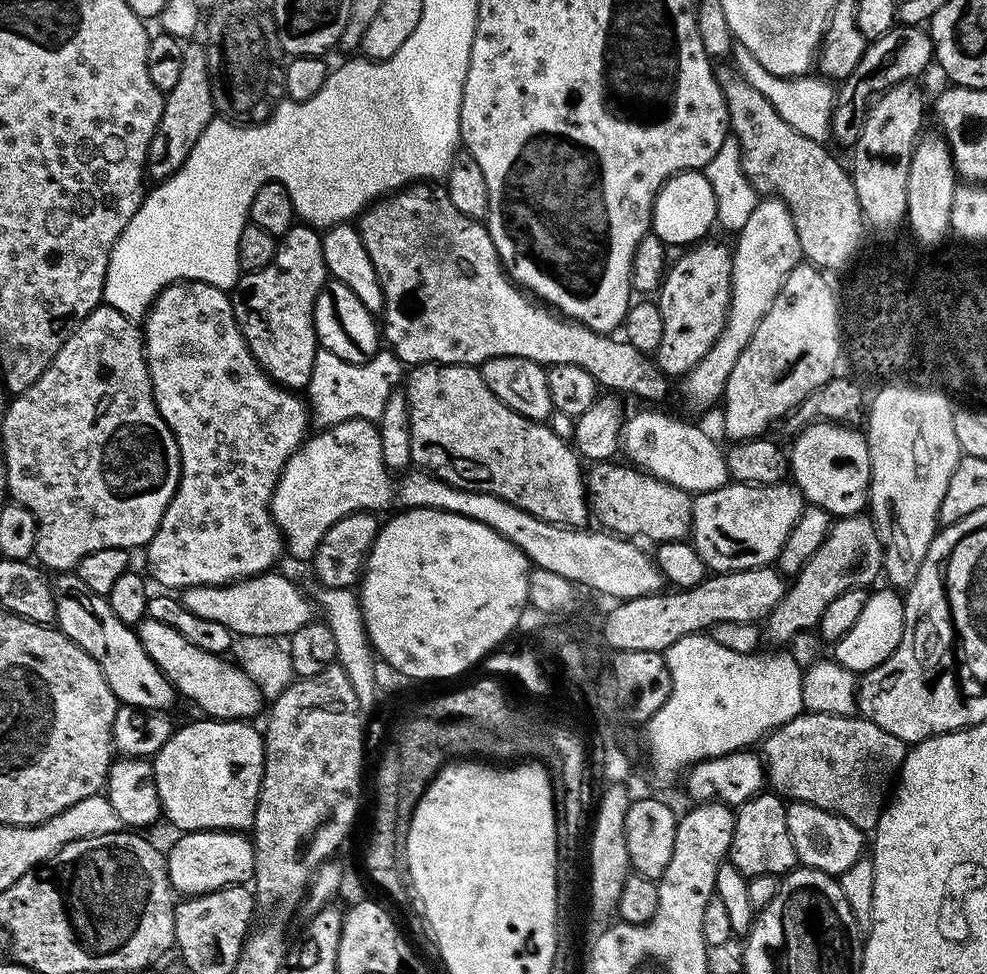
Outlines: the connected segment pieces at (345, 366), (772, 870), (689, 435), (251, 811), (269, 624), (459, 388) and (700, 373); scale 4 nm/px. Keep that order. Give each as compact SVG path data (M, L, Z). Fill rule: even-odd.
M319 347L315 354L314 370L311 371L310 382L306 389L306 398L310 409L310 418L313 425L320 430L331 428L348 420L370 420L376 422L384 411L386 401L393 391L397 389L397 384L404 376L404 366L400 363L390 350L377 352L375 358L368 363L354 364L346 362L345 359L338 358L336 354L331 354L325 348Z
M762 790L735 809L734 834L727 859L741 874L749 878L762 874L783 877L797 867L790 826L786 826L787 813L788 804L771 790Z
M648 410L652 412L636 412L627 417L622 429L622 452L628 455L627 459L635 467L643 470L647 475L654 476L658 480L664 480L668 484L680 488L684 492L699 494L718 490L724 484L729 483L728 467L724 461L725 453L703 432L684 420L675 420L672 416L660 412L664 410Z
M199 719L181 728L179 725L172 737L151 757L163 819L180 828L176 830L181 833L213 830L244 832L251 829L264 773L264 737L261 729L247 720Z
M269 570L230 584L187 588L181 593L180 601L192 614L210 621L219 621L236 636L290 636L294 630L306 626L313 619L314 604L284 575L278 573ZM260 604L264 604L264 612L260 612Z
M418 364L407 373L412 464L452 488L485 492L502 498L551 524L585 527L590 520L586 472L569 441L552 432L547 423L531 420L503 404L482 382L479 367L470 364Z
M757 199L754 214L750 214L746 226L742 226L742 230L735 233L734 240L736 240L736 248L734 244L731 249L732 297L728 307L728 317L724 320L724 329L714 342L714 346L706 354L706 358L702 358L702 362L698 362L689 370L682 380L684 396L692 404L712 404L715 400L717 403L723 397L724 387L730 378L730 370L734 370L734 362L738 362L738 354L742 354L742 350L746 350L746 342L750 342L754 330L758 330L758 322L762 322L766 310L770 310L774 298L784 288L786 278L802 263L798 230L794 230L794 218L786 205L778 199Z

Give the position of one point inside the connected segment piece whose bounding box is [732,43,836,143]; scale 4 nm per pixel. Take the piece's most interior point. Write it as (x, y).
(806, 102)

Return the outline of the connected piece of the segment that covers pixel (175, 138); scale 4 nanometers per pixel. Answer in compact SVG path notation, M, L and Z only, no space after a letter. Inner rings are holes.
M196 42L184 44L182 70L179 74L178 82L174 85L174 90L170 90L165 95L162 118L154 130L154 138L150 138L150 150L148 151L146 172L151 179L153 176L153 181L156 182L170 179L170 177L172 177L182 166L182 162L186 162L186 158L190 158L190 150L194 150L198 138L202 138L206 126L210 126L210 122L217 115L217 110L214 106L214 98L212 97L212 91L210 90L210 70L208 69L207 47L205 47L203 43L192 43Z

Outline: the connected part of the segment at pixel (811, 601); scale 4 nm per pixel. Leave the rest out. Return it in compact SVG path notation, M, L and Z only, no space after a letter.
M857 514L841 516L826 534L826 542L818 546L818 551L806 566L785 587L782 602L774 606L766 621L766 636L776 646L786 646L794 638L794 634L815 629L822 618L822 610L826 610L833 598L838 594L846 594L846 590L855 588L867 589L868 584L881 575L884 567L884 547L880 544L880 535L876 533L876 524L871 515Z

